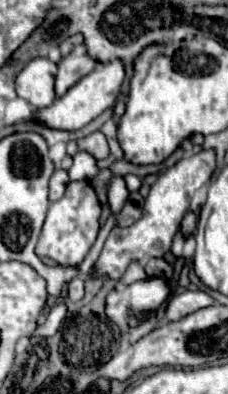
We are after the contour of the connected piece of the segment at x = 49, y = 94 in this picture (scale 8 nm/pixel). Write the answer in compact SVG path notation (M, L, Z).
M33 58L17 76L17 96L31 102L37 108L45 108L55 100L55 90L53 90L53 82L55 82L55 74L57 74L57 64L53 64L49 58Z

